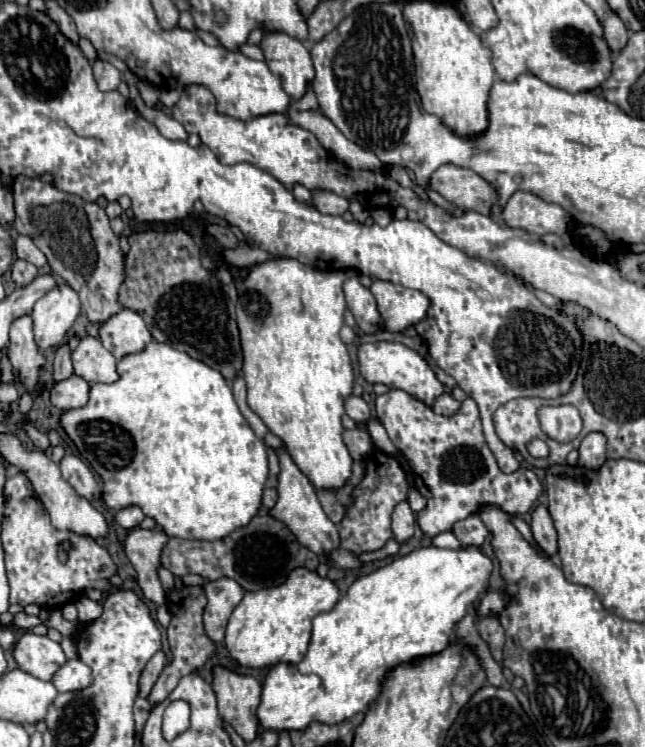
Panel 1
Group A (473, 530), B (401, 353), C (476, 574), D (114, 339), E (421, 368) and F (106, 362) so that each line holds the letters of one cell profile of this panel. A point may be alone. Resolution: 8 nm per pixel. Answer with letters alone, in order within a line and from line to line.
A
B E
C
D
F

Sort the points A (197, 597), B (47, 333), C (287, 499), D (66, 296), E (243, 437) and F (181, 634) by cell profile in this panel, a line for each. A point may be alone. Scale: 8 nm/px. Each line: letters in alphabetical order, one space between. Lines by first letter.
A F
B D
C
E

